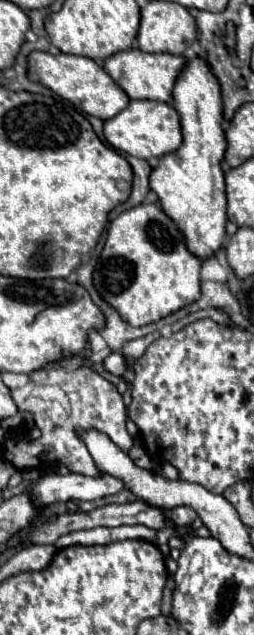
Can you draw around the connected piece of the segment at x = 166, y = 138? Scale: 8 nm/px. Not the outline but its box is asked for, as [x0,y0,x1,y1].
[104,100,182,158]

